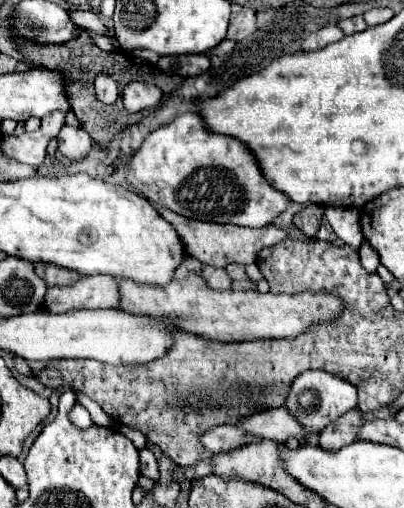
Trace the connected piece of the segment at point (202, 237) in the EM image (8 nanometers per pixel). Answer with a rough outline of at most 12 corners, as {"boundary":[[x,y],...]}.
{"boundary":[[149,201],[205,265],[255,263],[287,233],[187,219]]}

